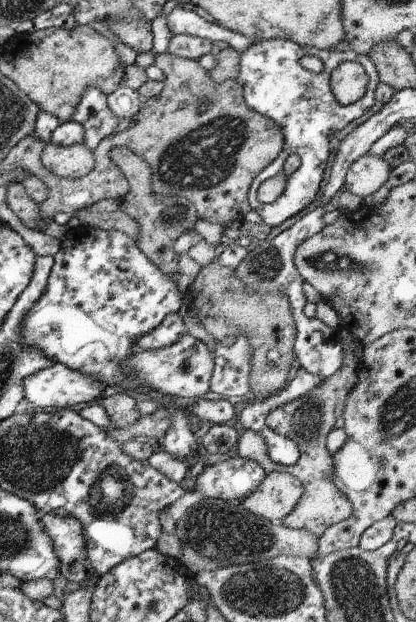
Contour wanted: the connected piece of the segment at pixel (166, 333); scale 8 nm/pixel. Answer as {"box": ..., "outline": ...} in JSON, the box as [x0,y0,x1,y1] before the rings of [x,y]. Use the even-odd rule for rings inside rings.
{"box":[134,313,186,350],"outline":[[[172,313],[166,316],[152,332],[140,336],[134,342],[134,346],[137,347],[137,350],[160,350],[160,348],[174,344],[176,340],[179,341],[186,330],[180,314]]]}

